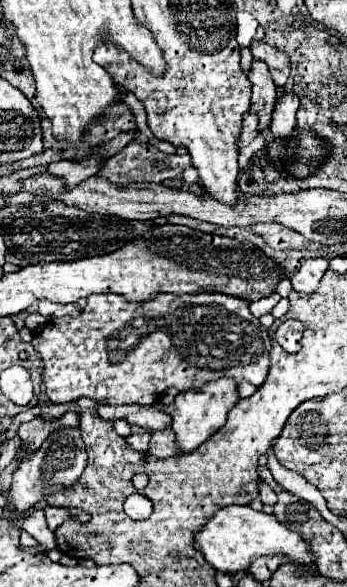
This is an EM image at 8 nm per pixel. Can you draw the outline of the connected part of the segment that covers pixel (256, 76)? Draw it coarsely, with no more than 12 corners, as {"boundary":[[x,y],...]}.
{"boundary":[[252,62],[250,112],[270,128],[278,92],[264,62]]}

